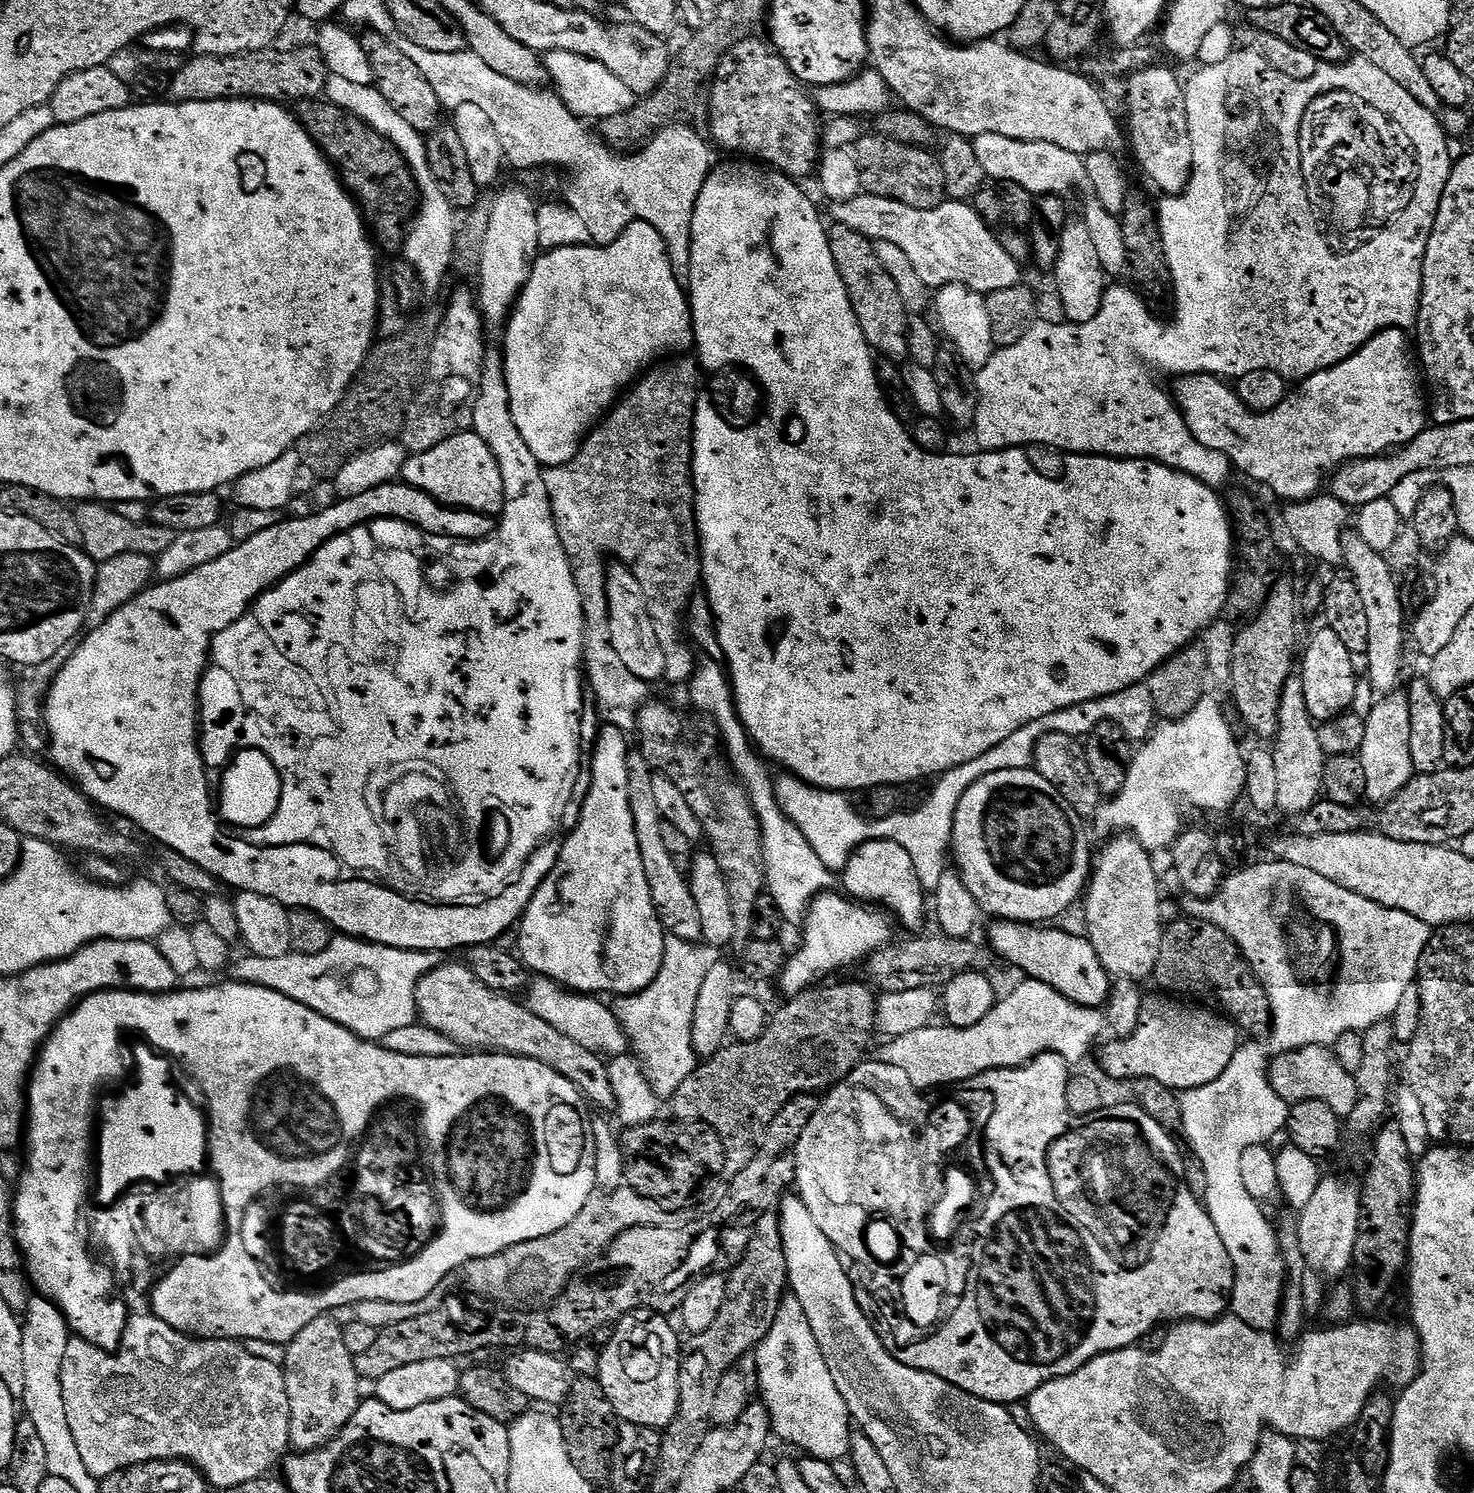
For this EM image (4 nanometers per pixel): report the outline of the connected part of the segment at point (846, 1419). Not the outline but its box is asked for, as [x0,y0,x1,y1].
[755,1294,854,1462]

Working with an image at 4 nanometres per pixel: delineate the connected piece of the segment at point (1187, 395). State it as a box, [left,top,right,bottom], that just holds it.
[1174,328,1430,502]

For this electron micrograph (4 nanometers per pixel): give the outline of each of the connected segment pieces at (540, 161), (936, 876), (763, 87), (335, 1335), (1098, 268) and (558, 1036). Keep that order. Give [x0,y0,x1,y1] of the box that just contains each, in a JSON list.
[[403,43,714,285],[774,683,1157,894],[708,39,822,182],[282,1315,362,1452],[1054,218,1106,324],[416,962,615,1114]]

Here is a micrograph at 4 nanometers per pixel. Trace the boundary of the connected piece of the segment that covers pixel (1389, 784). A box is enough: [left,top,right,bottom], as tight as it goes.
[1358,690,1414,806]

